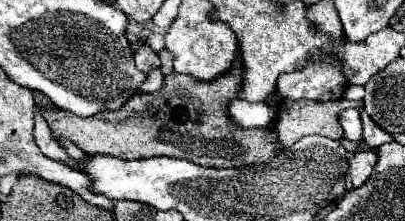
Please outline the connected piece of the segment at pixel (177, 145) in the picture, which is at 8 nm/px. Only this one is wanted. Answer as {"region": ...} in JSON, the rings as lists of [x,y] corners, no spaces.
{"region":[[[240,58],[214,80],[202,82],[190,74],[172,72],[164,78],[164,84],[158,92],[138,92],[132,100],[128,100],[122,110],[118,112],[100,112],[92,118],[78,118],[64,110],[42,110],[42,116],[52,128],[52,136],[72,140],[80,150],[86,154],[110,154],[120,160],[140,160],[140,158],[154,158],[154,156],[172,156],[172,158],[186,158],[200,166],[210,168],[248,168],[258,164],[270,164],[280,148],[276,146],[278,134],[272,126],[266,128],[238,128],[232,118],[228,118],[228,104],[238,98],[242,88],[242,64]]]}

